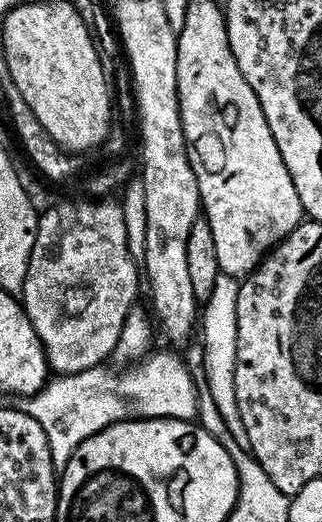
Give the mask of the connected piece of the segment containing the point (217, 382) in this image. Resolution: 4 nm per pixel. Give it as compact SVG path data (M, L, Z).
M221 274L214 281L210 299L204 302L200 313L202 325L201 343L204 347L204 373L211 396L218 407L220 417L225 421L230 435L237 445L249 450L249 439L238 412L238 403L234 392L234 366L237 358L237 299L240 290L239 280L228 274Z

